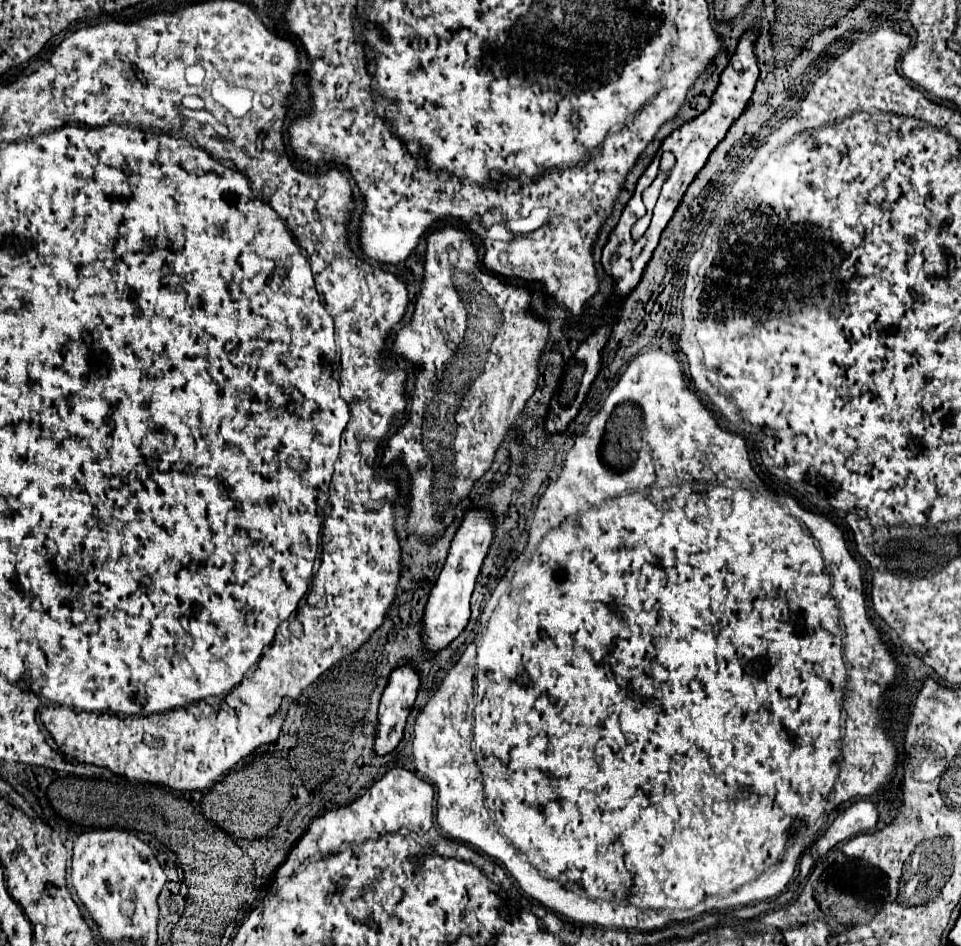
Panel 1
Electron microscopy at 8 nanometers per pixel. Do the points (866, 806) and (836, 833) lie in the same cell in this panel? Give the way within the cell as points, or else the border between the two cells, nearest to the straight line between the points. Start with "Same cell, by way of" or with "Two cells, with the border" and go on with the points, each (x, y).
Same cell, by way of (850, 817)

